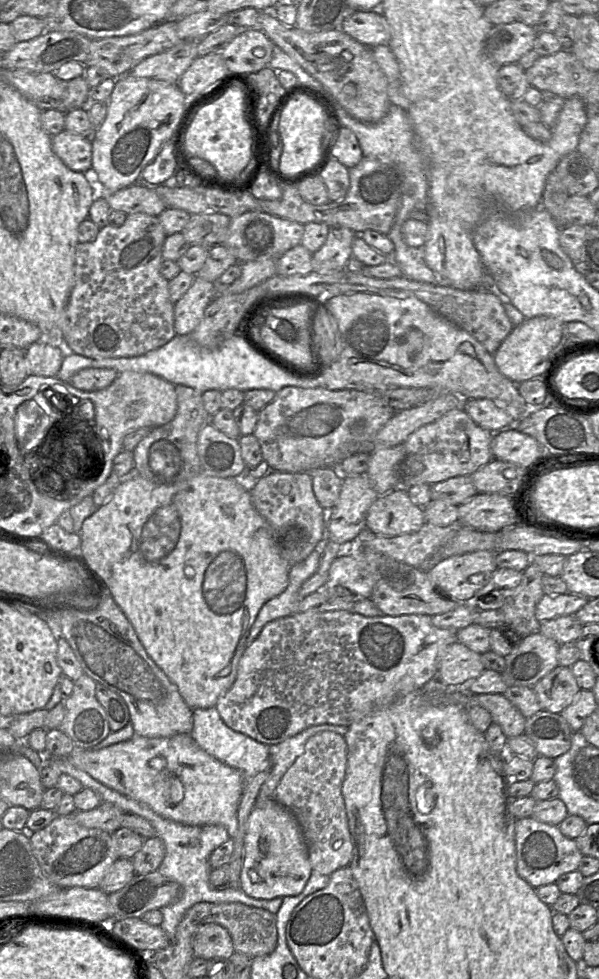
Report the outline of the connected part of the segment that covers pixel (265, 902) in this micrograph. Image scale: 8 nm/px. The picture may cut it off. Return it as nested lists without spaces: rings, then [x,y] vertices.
[[[45,756],[45,764],[58,768],[62,773],[68,774],[79,780],[84,788],[94,790],[102,799],[103,802],[110,802],[118,806],[124,813],[137,814],[147,819],[155,828],[157,835],[165,844],[165,857],[158,868],[158,871],[168,879],[175,881],[181,887],[180,898],[163,908],[161,912],[163,921],[161,928],[165,931],[170,940],[173,940],[177,926],[182,920],[186,911],[193,905],[200,902],[209,903],[231,903],[237,902],[247,906],[261,908],[273,914],[277,914],[283,902],[283,898],[277,897],[274,899],[256,899],[248,896],[240,887],[227,887],[225,889],[215,889],[209,883],[209,876],[211,867],[209,865],[209,856],[214,849],[222,843],[230,839],[230,836],[225,827],[221,825],[203,825],[203,826],[189,826],[172,820],[169,820],[156,812],[154,812],[147,805],[129,798],[114,789],[111,789],[98,780],[94,779],[87,772],[80,770],[65,761],[65,758],[48,758]]]

